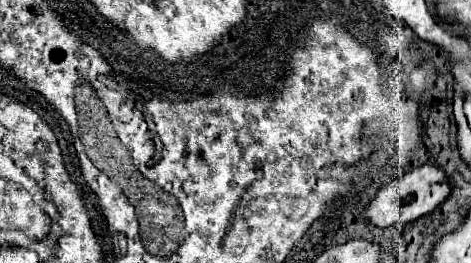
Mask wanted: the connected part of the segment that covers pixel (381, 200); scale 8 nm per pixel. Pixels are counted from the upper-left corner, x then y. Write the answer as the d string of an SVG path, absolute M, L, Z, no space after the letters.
M425 164L421 168L415 168L407 174L403 174L401 178L393 180L391 184L383 186L377 196L371 200L371 204L367 206L365 214L369 218L371 224L375 226L393 226L399 222L413 222L425 214L431 214L433 210L437 210L441 204L445 204L445 200L451 196L453 186L449 184L449 176L445 170L441 170L435 164Z

